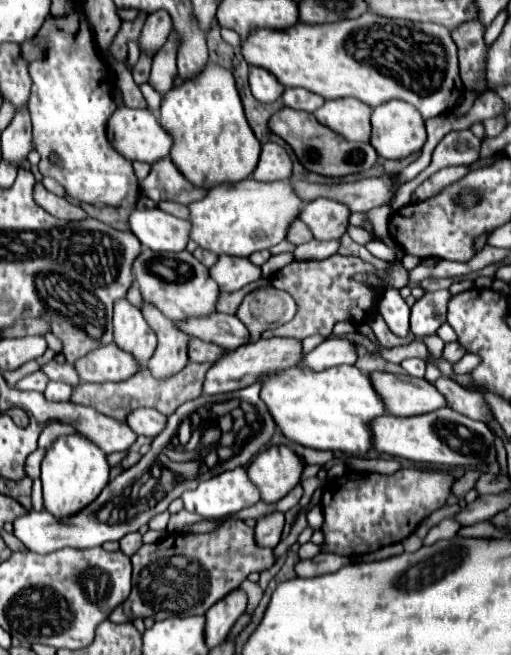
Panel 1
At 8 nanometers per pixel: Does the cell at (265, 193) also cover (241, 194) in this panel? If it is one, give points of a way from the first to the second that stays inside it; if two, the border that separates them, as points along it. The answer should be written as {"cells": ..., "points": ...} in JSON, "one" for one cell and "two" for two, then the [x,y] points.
{"cells":"one","points":[[253,195]]}

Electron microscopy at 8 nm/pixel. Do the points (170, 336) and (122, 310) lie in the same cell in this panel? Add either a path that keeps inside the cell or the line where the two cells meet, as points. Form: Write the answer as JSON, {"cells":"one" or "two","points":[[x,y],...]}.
{"cells":"two","points":[[141,310],[144,319],[146,319],[157,337],[157,347],[147,368]]}

